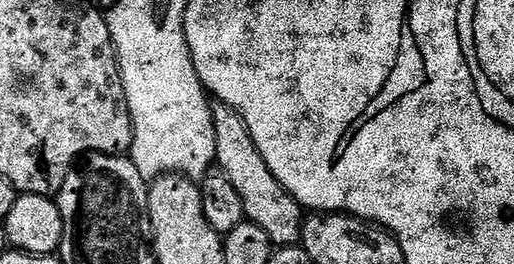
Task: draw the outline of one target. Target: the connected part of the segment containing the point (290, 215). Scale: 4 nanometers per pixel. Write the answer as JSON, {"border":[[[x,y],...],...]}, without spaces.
{"border":[[[215,101],[212,106],[212,124],[216,128],[216,156],[217,169],[228,176],[228,181],[236,187],[240,201],[244,204],[246,221],[264,228],[268,240],[272,240],[275,247],[296,246],[302,241],[302,223],[304,221],[304,207],[291,196],[272,176],[272,168],[260,156],[260,148],[256,148],[256,140],[252,140],[252,132],[248,132],[248,124],[228,104]]]}

